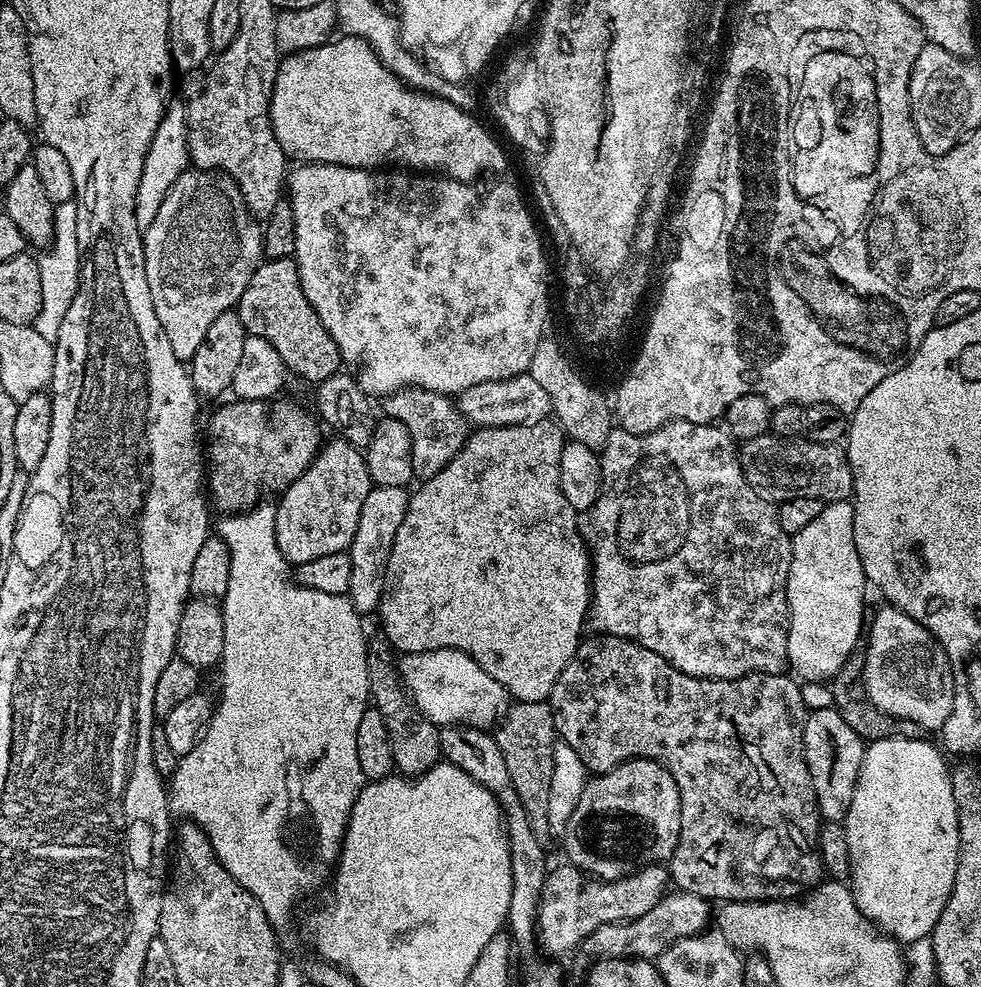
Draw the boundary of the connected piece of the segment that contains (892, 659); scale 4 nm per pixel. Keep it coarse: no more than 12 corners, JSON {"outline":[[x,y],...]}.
{"outline":[[901,608],[866,628],[878,710],[943,729],[954,710],[946,650]]}

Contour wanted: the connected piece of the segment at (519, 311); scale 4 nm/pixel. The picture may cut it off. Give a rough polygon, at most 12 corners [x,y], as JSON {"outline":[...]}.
{"outline":[[304,162],[302,294],[369,398],[523,376],[514,185]]}

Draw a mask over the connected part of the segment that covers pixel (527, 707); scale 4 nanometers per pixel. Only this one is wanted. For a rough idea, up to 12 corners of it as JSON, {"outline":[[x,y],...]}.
{"outline":[[513,703],[494,735],[540,841],[550,836],[552,708]]}

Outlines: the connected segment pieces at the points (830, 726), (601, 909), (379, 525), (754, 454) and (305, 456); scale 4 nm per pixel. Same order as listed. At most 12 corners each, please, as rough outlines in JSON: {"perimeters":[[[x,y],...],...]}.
{"perimeters":[[[835,706],[809,711],[804,757],[825,821],[843,821],[865,741]],[[561,862],[544,878],[538,944],[575,949],[670,888],[664,864],[620,880]],[[374,486],[347,551],[346,593],[361,614],[384,593],[409,493]],[[771,434],[739,445],[744,477],[779,502],[848,500],[845,449]],[[263,400],[208,420],[206,492],[221,513],[283,493],[321,425]]]}

